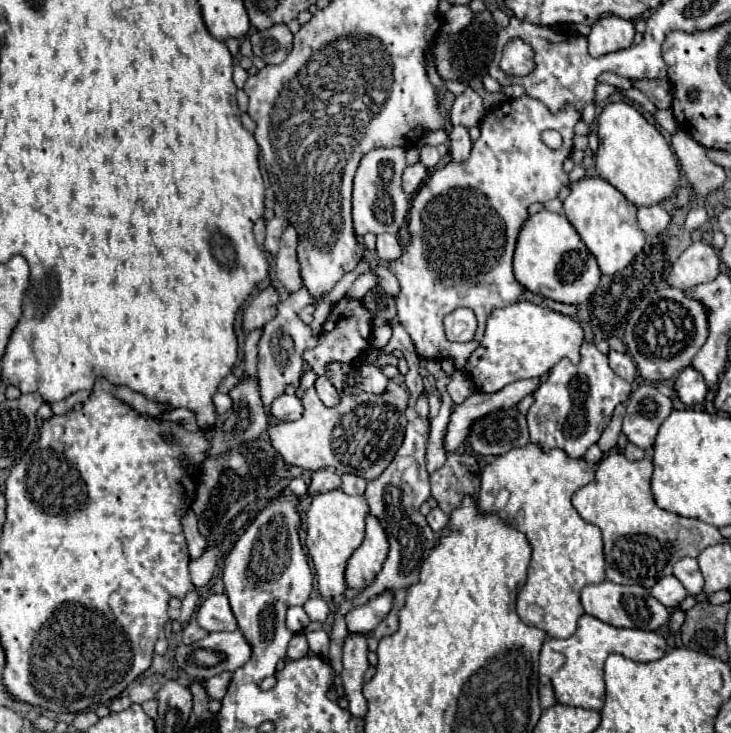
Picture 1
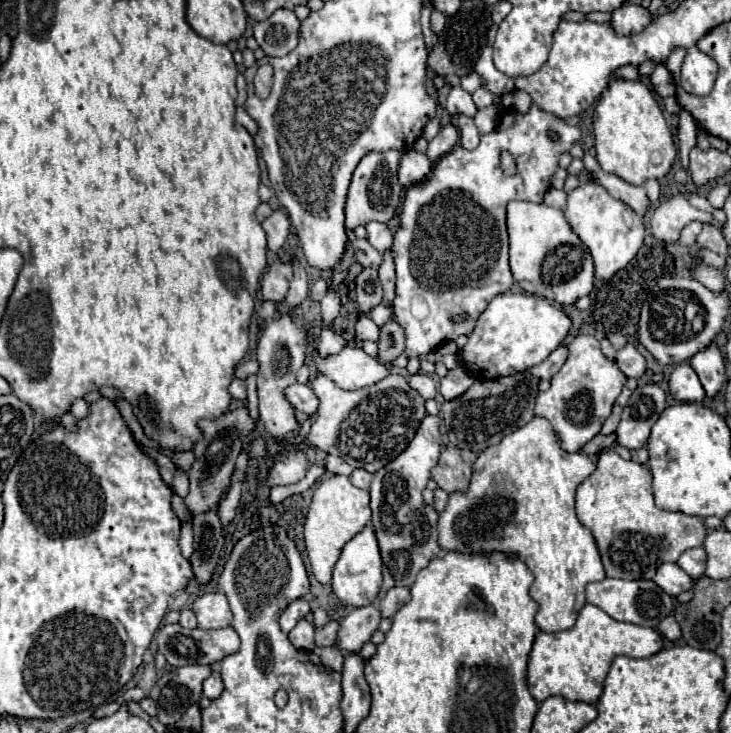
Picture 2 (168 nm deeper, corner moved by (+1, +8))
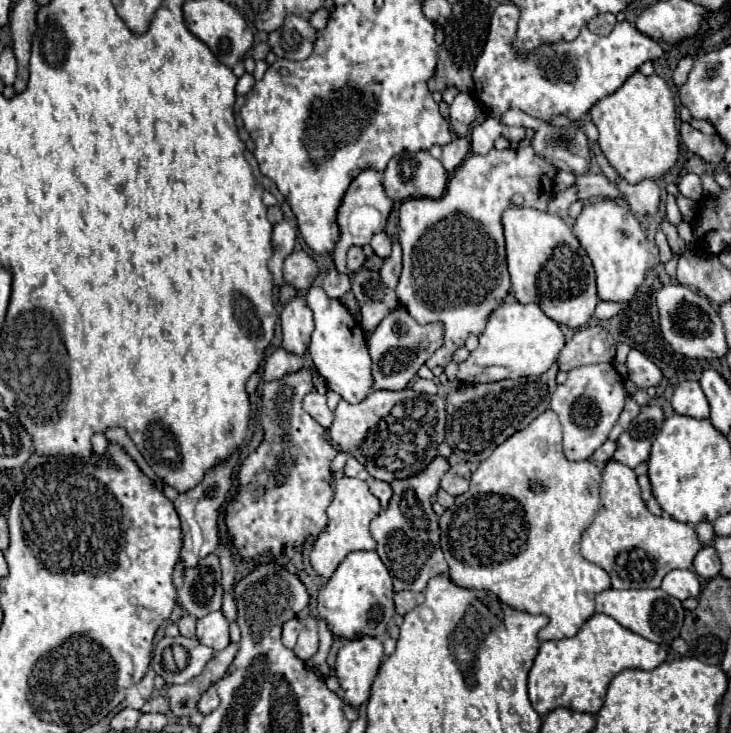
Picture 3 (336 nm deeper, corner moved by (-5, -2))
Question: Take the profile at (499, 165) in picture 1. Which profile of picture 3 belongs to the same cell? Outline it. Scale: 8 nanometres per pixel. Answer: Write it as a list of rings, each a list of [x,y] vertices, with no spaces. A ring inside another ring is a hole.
[[[532,146],[520,150],[490,150],[486,156],[470,154],[452,174],[442,198],[410,198],[404,200],[398,212],[398,240],[404,250],[402,274],[396,286],[398,302],[420,322],[442,322],[444,344],[426,362],[428,368],[446,366],[456,348],[464,346],[468,334],[482,334],[490,312],[502,304],[510,292],[510,274],[506,268],[506,250],[502,234],[502,212],[510,206],[546,210],[552,198],[552,182],[556,168],[544,162]]]

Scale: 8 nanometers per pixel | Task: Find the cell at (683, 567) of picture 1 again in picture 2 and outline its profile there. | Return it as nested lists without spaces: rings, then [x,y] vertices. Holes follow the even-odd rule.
[[[690,548],[682,552],[682,556],[676,562],[692,580],[698,580],[704,574],[706,568],[706,552],[704,548]]]

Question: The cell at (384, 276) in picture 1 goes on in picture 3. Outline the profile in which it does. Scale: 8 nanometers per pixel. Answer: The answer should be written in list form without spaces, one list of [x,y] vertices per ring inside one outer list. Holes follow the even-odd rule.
[[[352,246],[352,248],[348,250],[348,270],[350,270],[350,272],[356,272],[356,270],[364,264],[364,260],[366,260],[366,256],[364,256],[362,248]]]

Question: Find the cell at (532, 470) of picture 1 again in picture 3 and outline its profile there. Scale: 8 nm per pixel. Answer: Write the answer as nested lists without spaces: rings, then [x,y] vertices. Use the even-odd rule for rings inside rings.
[[[548,408],[524,430],[512,434],[508,442],[496,446],[472,474],[470,490],[456,496],[454,504],[440,516],[440,546],[450,566],[450,580],[462,588],[488,590],[514,610],[548,616],[548,626],[538,632],[542,642],[576,636],[580,626],[594,616],[596,594],[610,588],[608,574],[584,560],[576,544],[600,510],[600,478],[602,470],[592,460],[570,462],[564,458],[562,426],[556,412]]]

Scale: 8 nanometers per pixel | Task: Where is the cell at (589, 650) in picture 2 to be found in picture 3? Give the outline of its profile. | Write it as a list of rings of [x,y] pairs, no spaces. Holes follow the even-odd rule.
[[[594,614],[574,638],[542,642],[534,666],[528,674],[530,702],[540,716],[546,716],[554,708],[596,714],[604,704],[604,694],[610,680],[618,672],[626,668],[654,670],[664,660],[666,652],[656,642],[650,642],[620,626],[608,614]]]

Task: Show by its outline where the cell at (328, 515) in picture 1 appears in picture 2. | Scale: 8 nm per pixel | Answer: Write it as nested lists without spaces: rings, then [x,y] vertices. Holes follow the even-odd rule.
[[[330,476],[320,486],[316,486],[304,522],[304,540],[306,540],[306,552],[312,564],[312,572],[320,584],[330,584],[332,568],[344,544],[370,522],[368,502],[370,502],[368,490],[352,486],[348,476]]]

